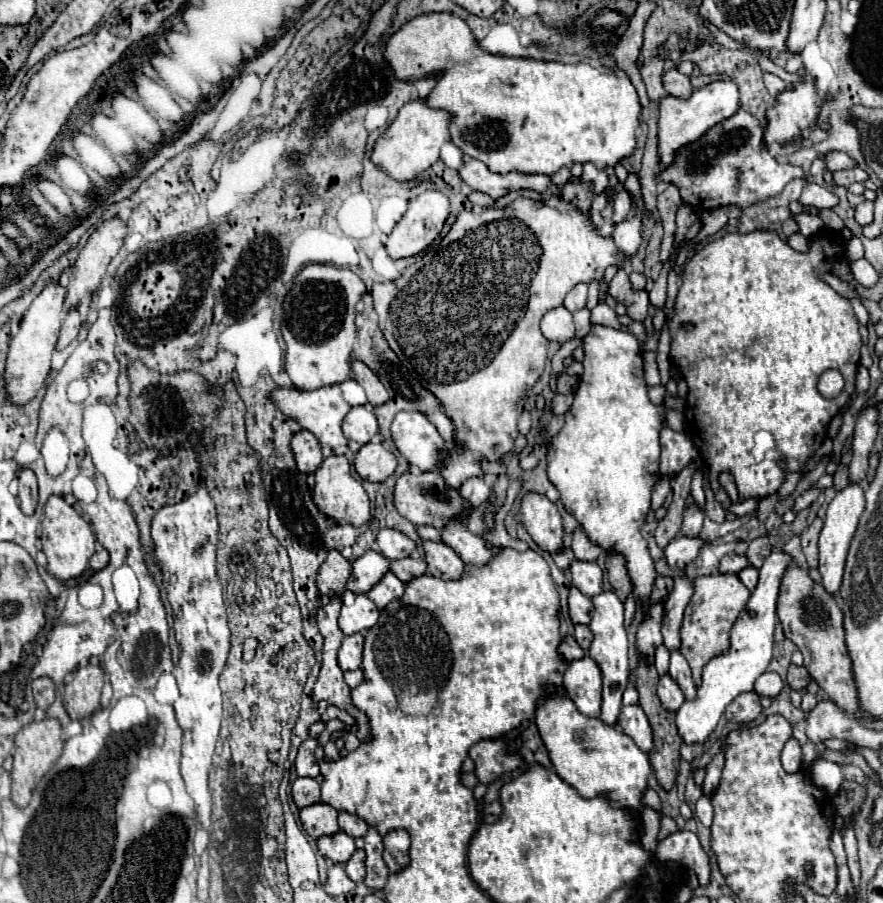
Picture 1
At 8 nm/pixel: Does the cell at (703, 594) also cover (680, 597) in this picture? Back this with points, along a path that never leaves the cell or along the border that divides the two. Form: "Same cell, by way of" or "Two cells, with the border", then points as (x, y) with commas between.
Two cells, with the border (679, 649), (681, 647), (680, 631), (684, 620), (684, 613), (686, 607), (688, 607), (688, 603), (690, 603), (692, 597), (694, 596), (693, 579)

